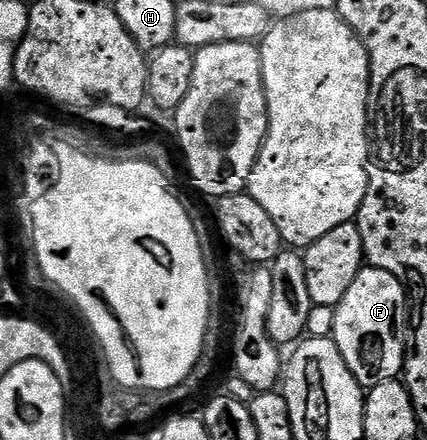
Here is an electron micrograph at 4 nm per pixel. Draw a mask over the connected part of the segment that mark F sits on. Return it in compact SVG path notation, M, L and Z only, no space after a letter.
M365 267L350 283L350 291L335 306L336 318L331 338L336 342L346 367L365 390L378 383L397 380L404 372L406 336L406 294L404 285L390 271Z

